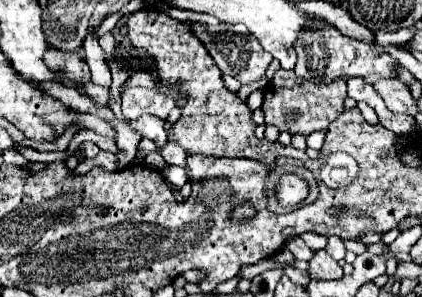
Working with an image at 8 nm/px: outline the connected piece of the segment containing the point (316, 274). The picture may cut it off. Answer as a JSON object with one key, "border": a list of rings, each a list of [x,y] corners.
{"border":[[[317,250],[309,262],[309,276],[315,280],[339,280],[343,277],[343,268],[327,252]]]}

